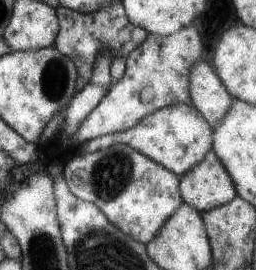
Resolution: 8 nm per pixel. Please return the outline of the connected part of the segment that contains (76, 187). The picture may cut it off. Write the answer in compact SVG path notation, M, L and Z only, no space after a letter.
M115 144L85 155L67 155L63 164L65 181L75 197L96 205L114 226L144 244L157 235L161 225L184 202L179 189L181 176L175 175L169 169L165 169L153 159L149 159L127 145Z

